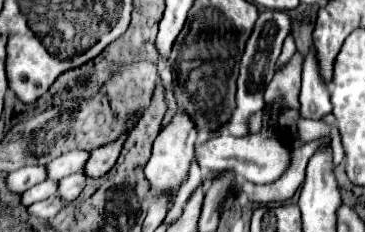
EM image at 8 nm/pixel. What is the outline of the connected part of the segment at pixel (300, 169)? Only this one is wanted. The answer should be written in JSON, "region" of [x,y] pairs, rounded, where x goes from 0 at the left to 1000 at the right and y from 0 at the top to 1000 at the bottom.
{"region":[[[879,595],[879,603],[841,612],[819,647],[803,647],[797,716],[748,793],[721,793],[721,802],[710,802],[710,793],[660,793],[660,819],[677,836],[677,853],[688,871],[742,879],[742,871],[781,871],[781,862],[792,862],[808,836],[808,819],[830,793],[841,690],[858,672],[858,655],[874,638],[874,612],[885,612],[885,603],[901,612],[901,595]]]}

